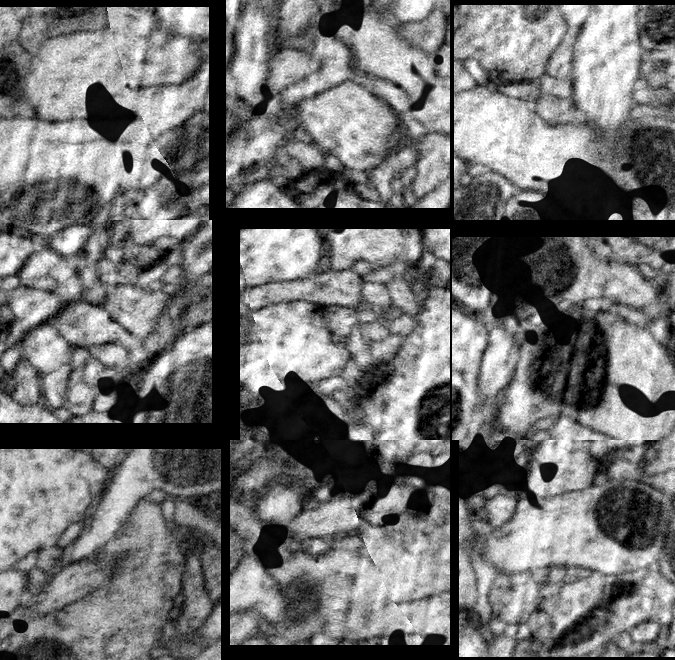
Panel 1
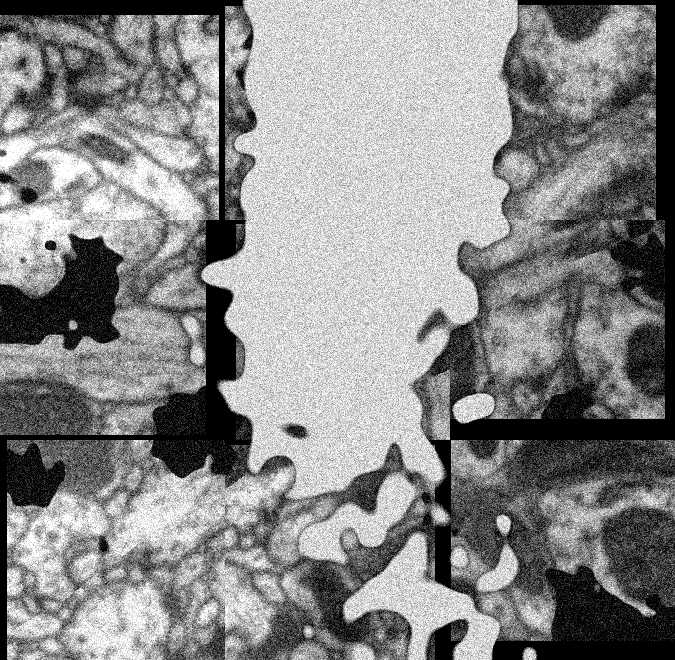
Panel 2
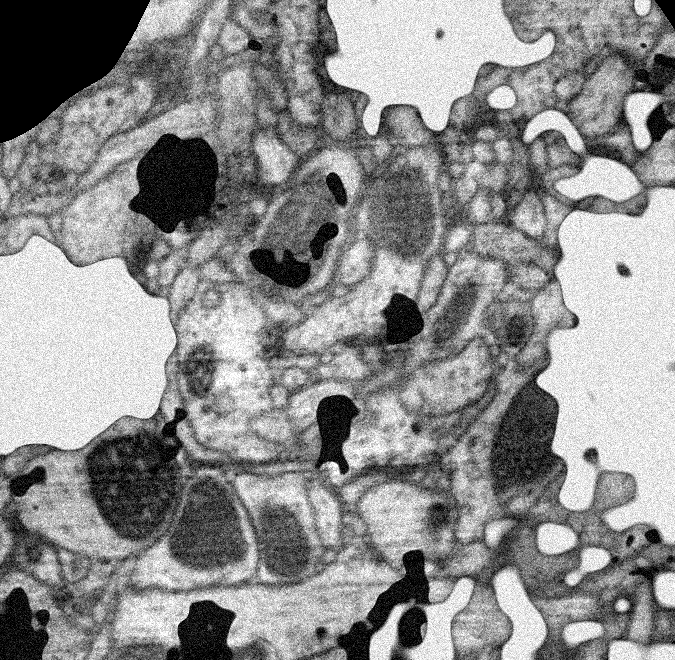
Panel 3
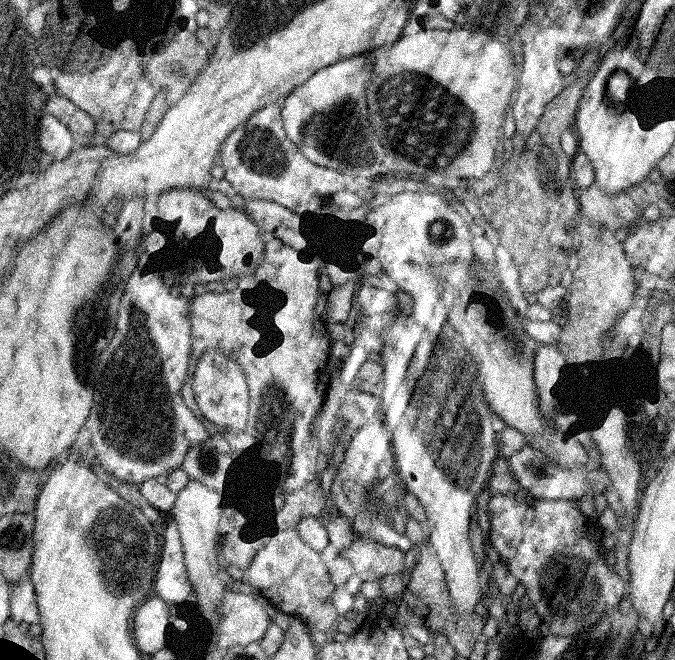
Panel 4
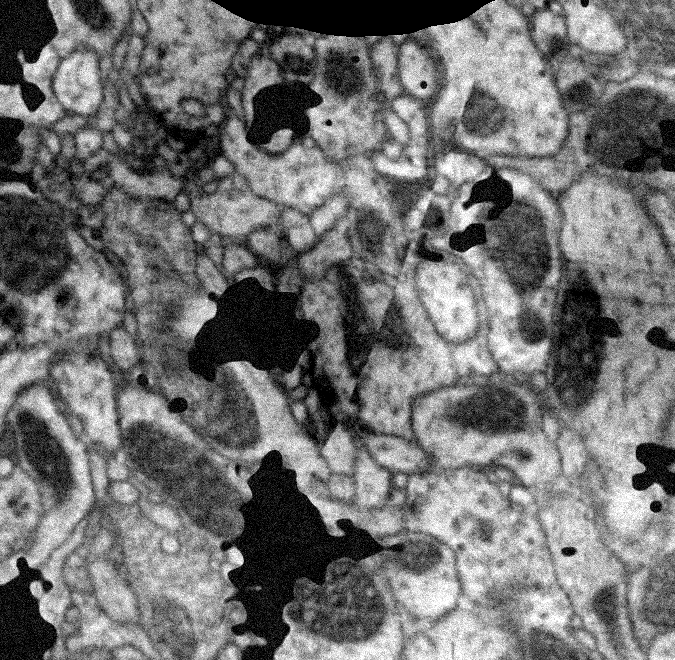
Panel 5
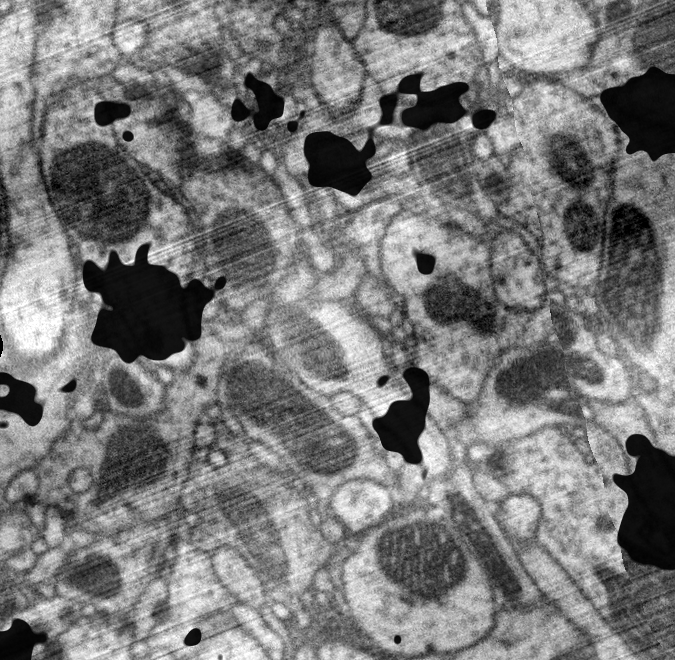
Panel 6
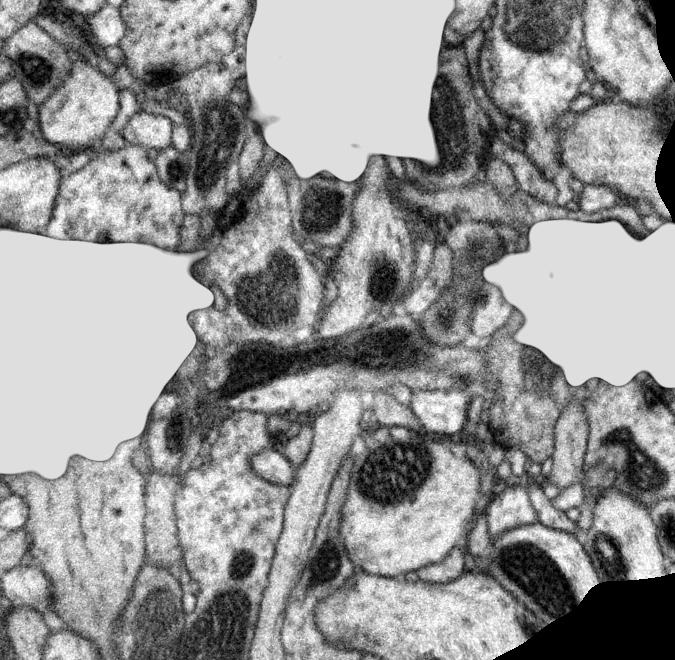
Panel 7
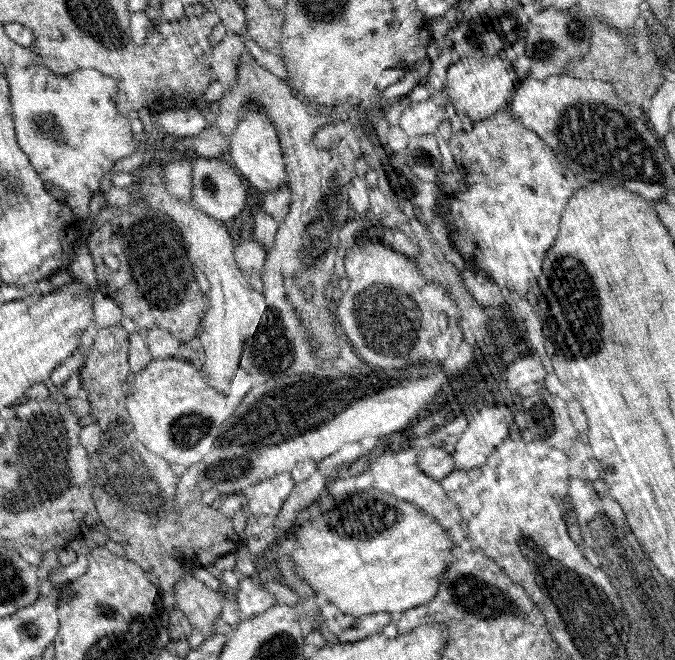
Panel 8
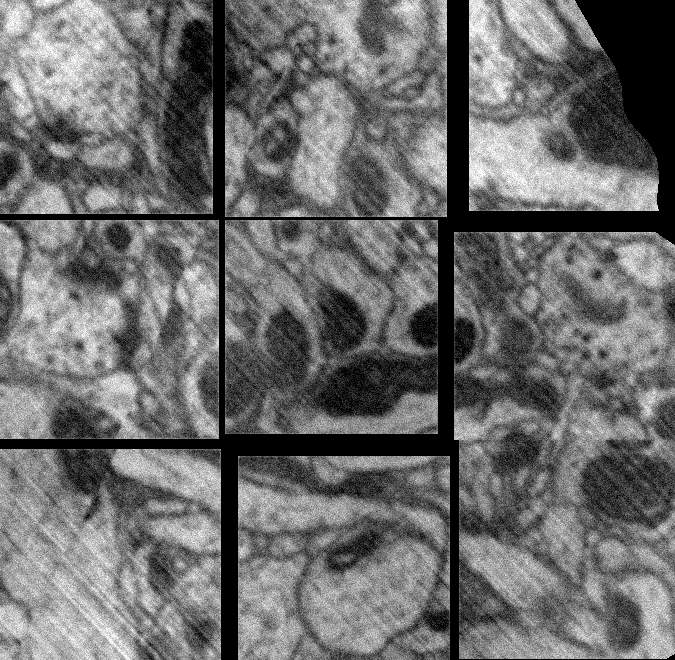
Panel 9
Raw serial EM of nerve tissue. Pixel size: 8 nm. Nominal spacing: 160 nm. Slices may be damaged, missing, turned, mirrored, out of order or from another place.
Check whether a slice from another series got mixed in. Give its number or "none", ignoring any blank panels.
2

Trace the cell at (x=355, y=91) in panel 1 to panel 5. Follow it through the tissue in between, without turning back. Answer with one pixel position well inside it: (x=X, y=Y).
(x=499, y=425)

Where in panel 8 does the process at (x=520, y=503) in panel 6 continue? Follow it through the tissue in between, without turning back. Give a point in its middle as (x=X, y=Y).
(x=485, y=429)

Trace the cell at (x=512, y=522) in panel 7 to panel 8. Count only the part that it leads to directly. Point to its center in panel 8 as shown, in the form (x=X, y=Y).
(x=252, y=601)

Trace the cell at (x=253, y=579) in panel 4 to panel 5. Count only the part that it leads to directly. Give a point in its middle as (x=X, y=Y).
(x=302, y=179)

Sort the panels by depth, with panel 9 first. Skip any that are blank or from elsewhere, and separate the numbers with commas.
9, 8, 7, 6, 5, 4, 3, 1

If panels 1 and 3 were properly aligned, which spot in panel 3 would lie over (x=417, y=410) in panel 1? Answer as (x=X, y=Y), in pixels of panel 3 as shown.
(x=223, y=339)

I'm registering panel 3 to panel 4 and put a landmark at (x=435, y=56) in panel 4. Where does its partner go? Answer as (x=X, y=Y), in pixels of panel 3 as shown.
(x=93, y=531)

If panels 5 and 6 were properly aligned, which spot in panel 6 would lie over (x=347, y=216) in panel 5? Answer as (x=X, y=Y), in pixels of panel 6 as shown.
(x=423, y=144)

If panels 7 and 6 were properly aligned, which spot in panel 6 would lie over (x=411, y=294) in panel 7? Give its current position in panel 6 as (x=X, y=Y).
(x=333, y=398)

